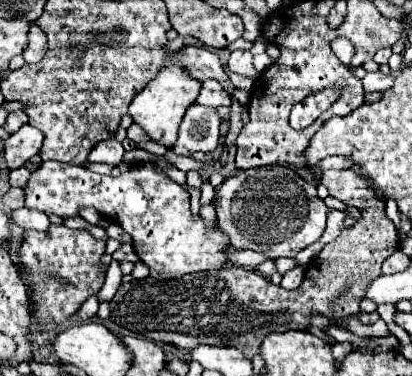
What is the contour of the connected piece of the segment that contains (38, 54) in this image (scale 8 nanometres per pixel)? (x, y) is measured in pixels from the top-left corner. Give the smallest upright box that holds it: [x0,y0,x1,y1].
[22,23,48,63]

